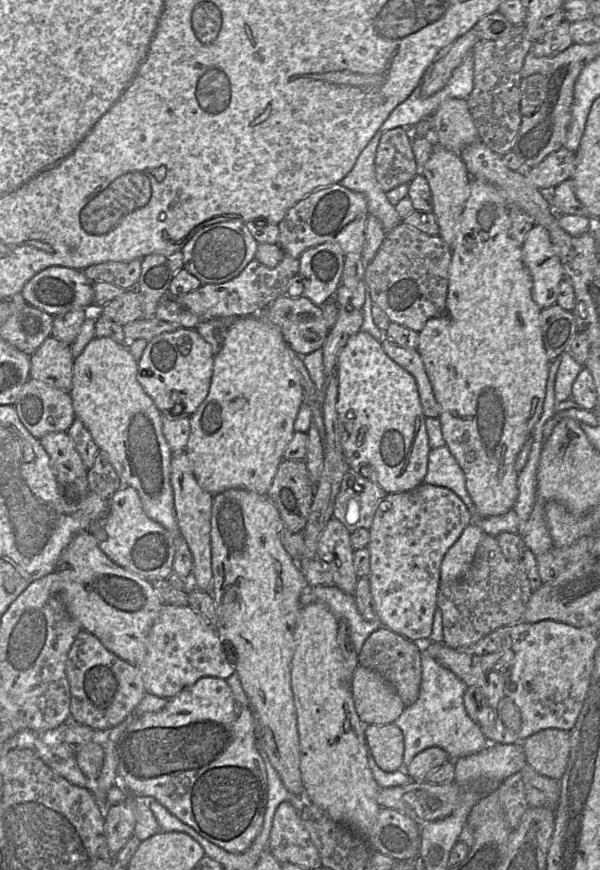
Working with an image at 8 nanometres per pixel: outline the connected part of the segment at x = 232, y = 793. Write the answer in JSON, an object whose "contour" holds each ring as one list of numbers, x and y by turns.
{"contour":[[216,677,201,678,176,696,167,699,167,704,162,710,137,715,121,735,116,746,116,755,118,784,129,794,135,797,154,798,203,838,225,851,233,854,246,851,260,833,267,803,267,774,257,746,255,717,250,707,243,706,235,699,226,680]]}

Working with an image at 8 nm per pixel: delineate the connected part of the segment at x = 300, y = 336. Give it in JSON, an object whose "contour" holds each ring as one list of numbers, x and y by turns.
{"contour":[[303,295,279,296,257,316,276,324,298,355,306,355,321,348,330,329,323,317,322,306]]}

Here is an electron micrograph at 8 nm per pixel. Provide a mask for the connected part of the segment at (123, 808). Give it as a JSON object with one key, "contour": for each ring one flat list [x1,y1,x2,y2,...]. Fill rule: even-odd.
{"contour":[[129,803,108,808,105,817,105,835,112,854,117,854,134,834,135,813]]}

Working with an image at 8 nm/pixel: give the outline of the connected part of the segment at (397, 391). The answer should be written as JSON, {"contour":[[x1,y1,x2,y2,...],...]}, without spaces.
{"contour":[[364,330,353,334,340,350,335,373,338,381,336,411,340,443,349,468,360,470,386,493,406,492,423,483,431,448,415,378,384,352,379,340]]}

